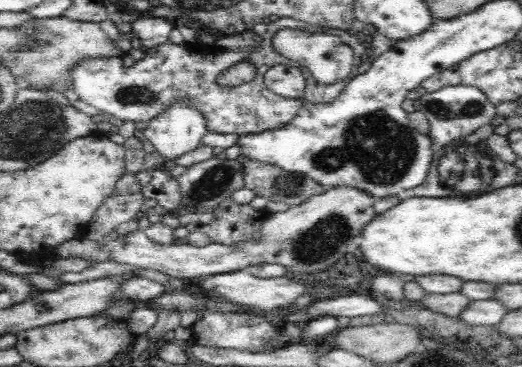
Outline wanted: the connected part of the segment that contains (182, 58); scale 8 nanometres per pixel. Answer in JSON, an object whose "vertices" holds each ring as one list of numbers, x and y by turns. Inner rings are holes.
{"vertices":[[283,17,273,19,268,25,267,30,261,36,261,50,253,54,244,52,227,52,219,50,213,44,198,46,190,43,173,44,165,42,156,47,151,47,144,53,144,58,136,61,130,67,123,65,122,57,91,57,90,59,81,59,68,68,68,82,73,92,79,96,80,100,87,106,97,108,99,112,111,114,115,118,124,121,148,121,157,113,164,111,175,98,189,99,193,105,197,105,203,115,207,117,207,129,209,133,218,133,223,135,245,136,247,134,257,134,279,128,287,124,296,114,298,108,301,108,301,100,285,99,273,94,264,83,264,74,273,68,276,64,293,64,306,79,303,100,311,103,317,101,332,101,347,86,347,83,358,75,357,65,360,64,361,56,365,54,366,47,345,30,338,28,319,28,311,26,305,22,299,22,294,18],[281,28,290,28,307,34,331,34,339,35,343,42,352,48,354,54,355,66,350,70,349,76,331,84,323,86,317,84,310,76,309,69,301,63,294,62,289,57,284,57,275,51,273,47,273,36],[241,62,252,63,254,73,252,80,242,82,237,86,225,85,219,86,216,83,219,76,223,76,227,70]]}

